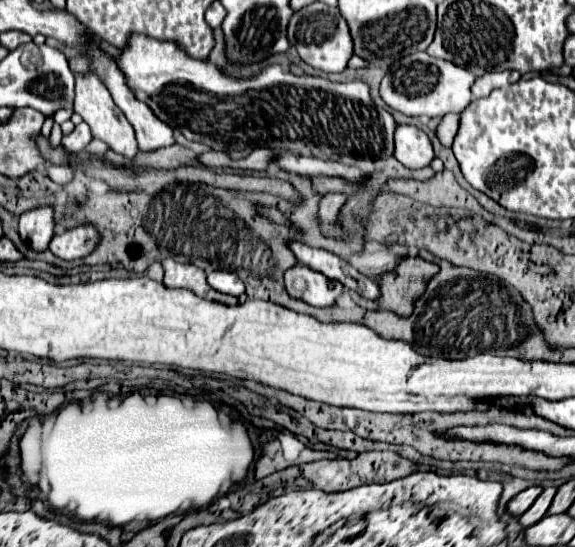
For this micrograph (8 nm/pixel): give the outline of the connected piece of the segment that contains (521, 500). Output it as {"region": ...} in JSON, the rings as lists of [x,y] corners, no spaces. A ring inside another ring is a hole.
{"region":[[[531,486],[531,488],[519,492],[517,496],[513,496],[513,498],[509,500],[507,512],[509,512],[511,516],[521,516],[521,514],[535,502],[535,498],[537,498],[541,492],[543,492],[543,488],[539,488],[539,486]]]}

